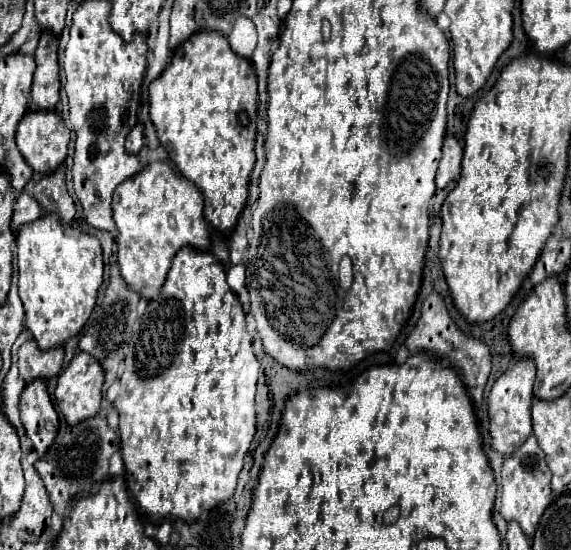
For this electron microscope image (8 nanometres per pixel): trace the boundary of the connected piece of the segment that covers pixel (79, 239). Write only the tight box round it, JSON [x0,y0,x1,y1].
[18,217,102,349]

